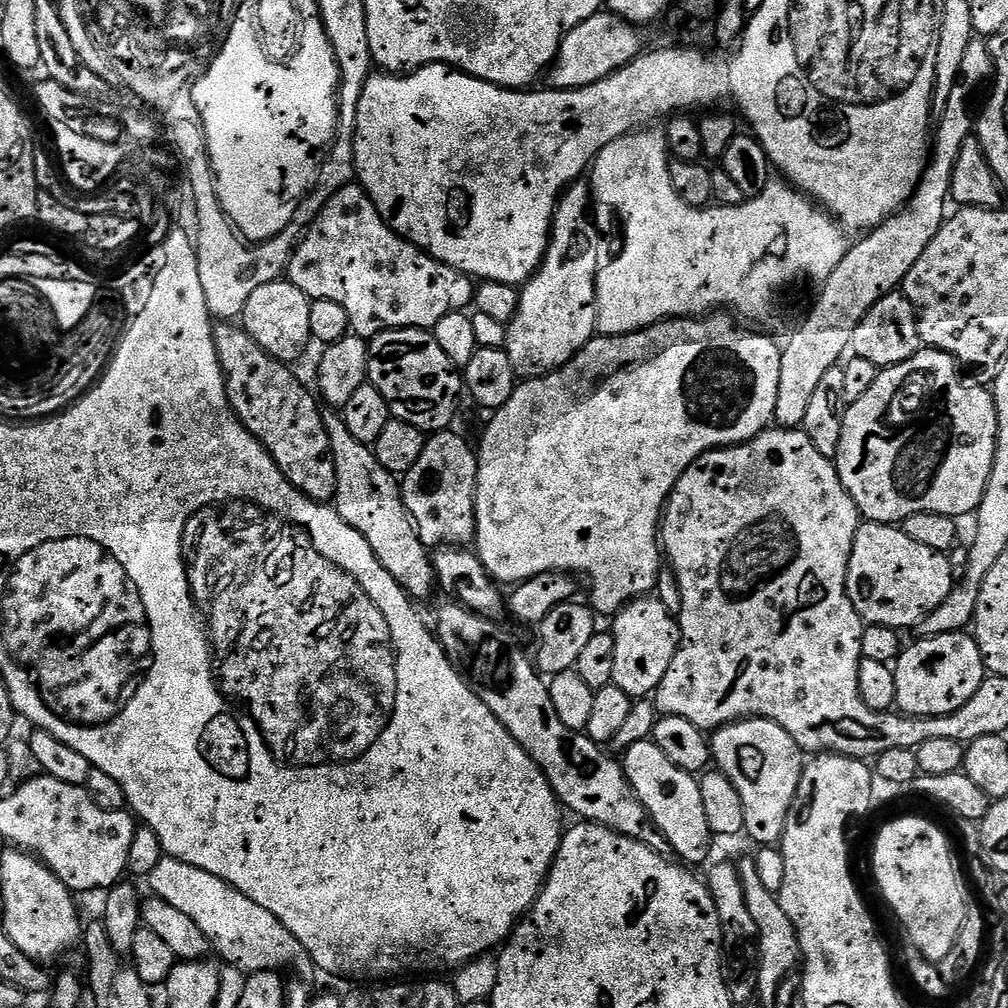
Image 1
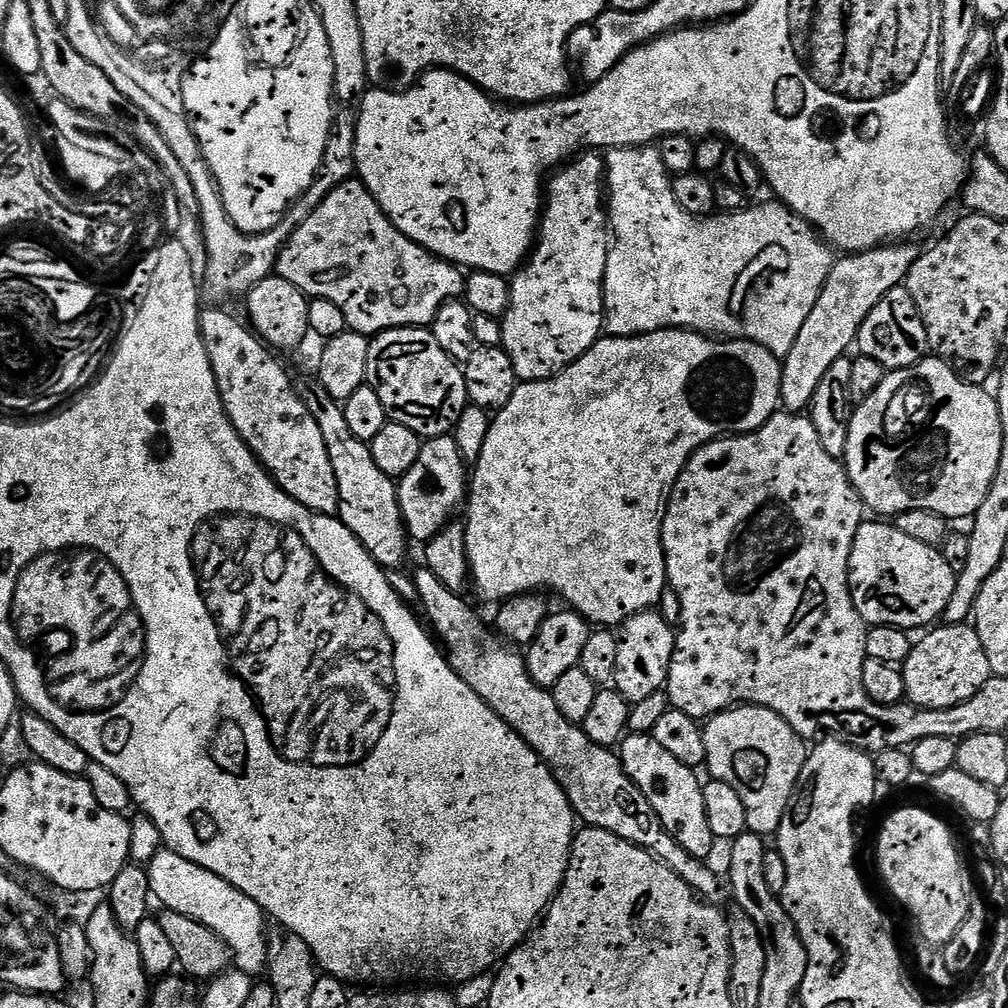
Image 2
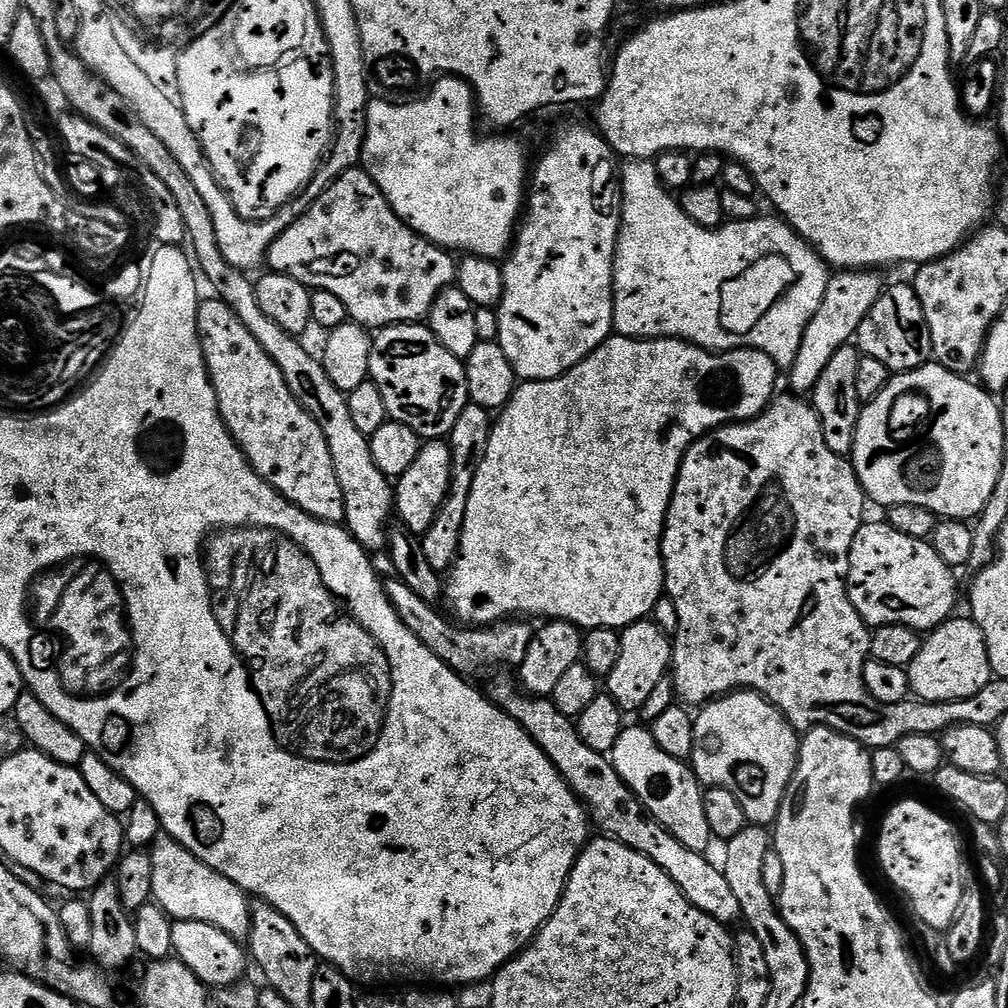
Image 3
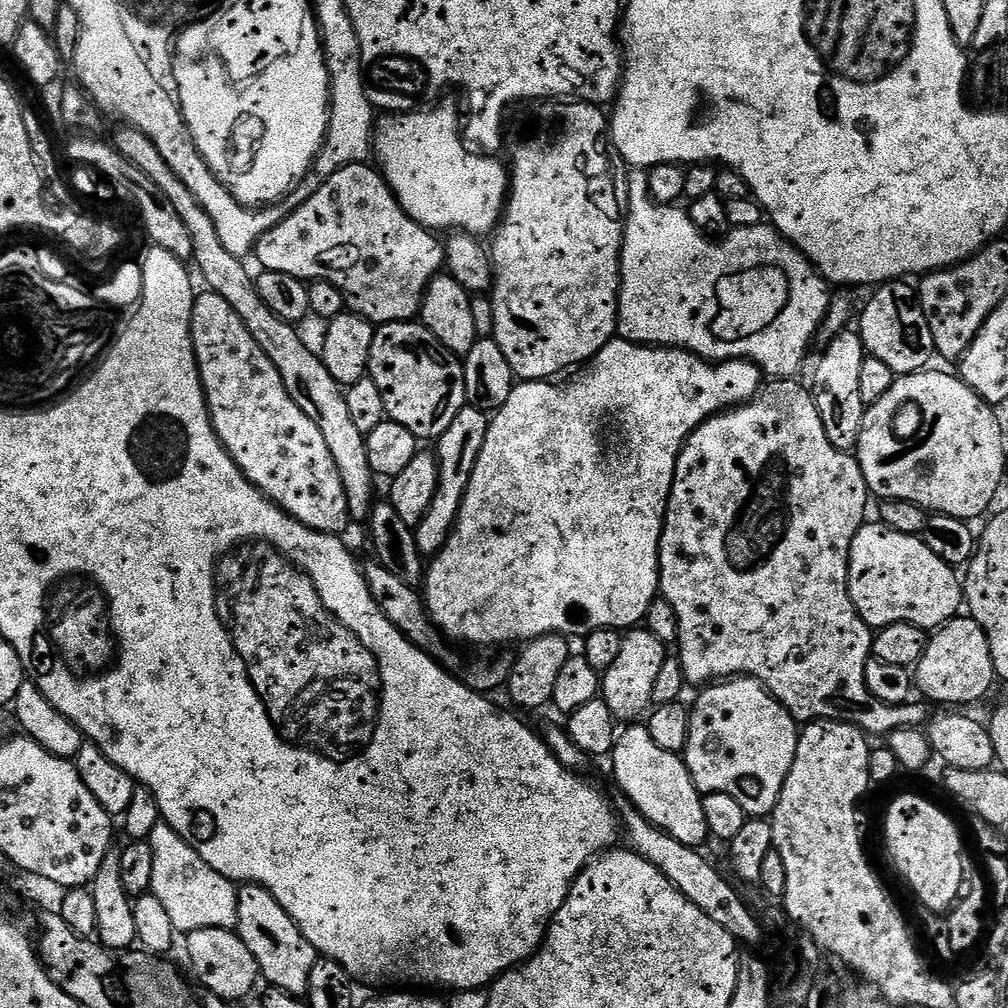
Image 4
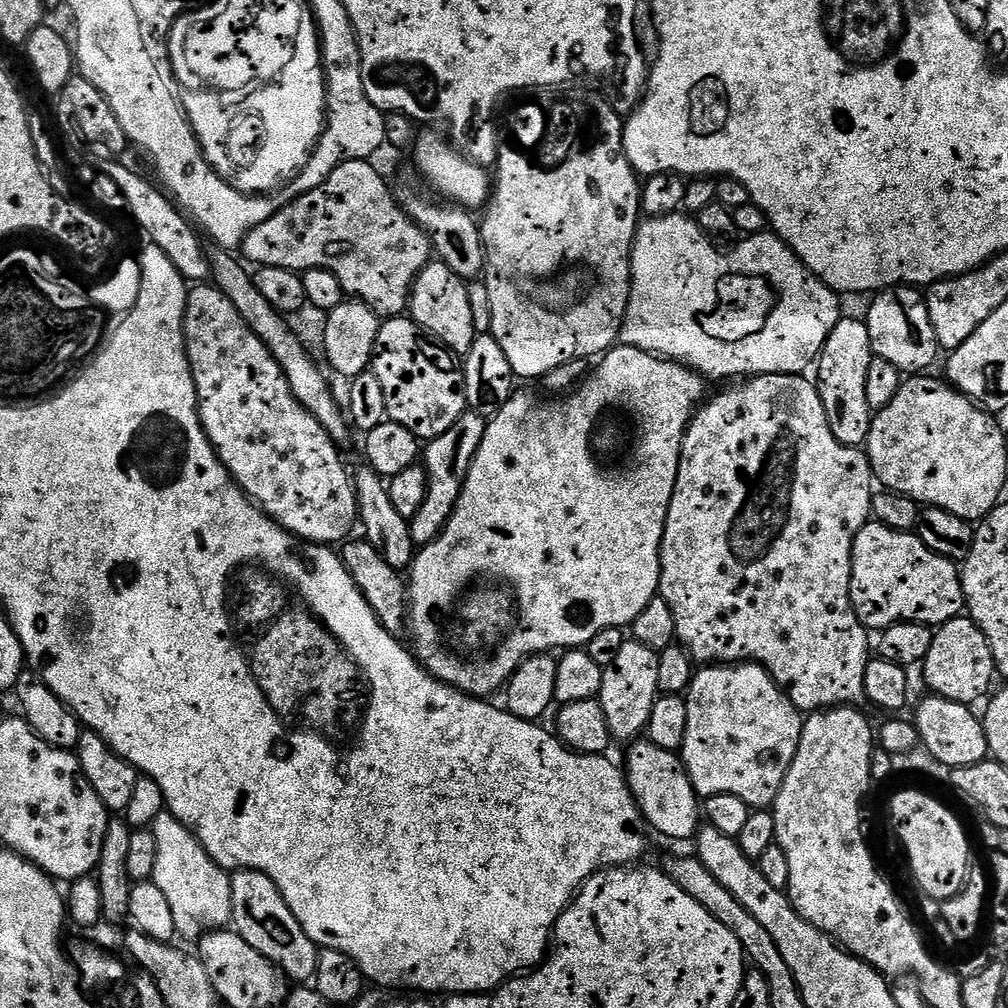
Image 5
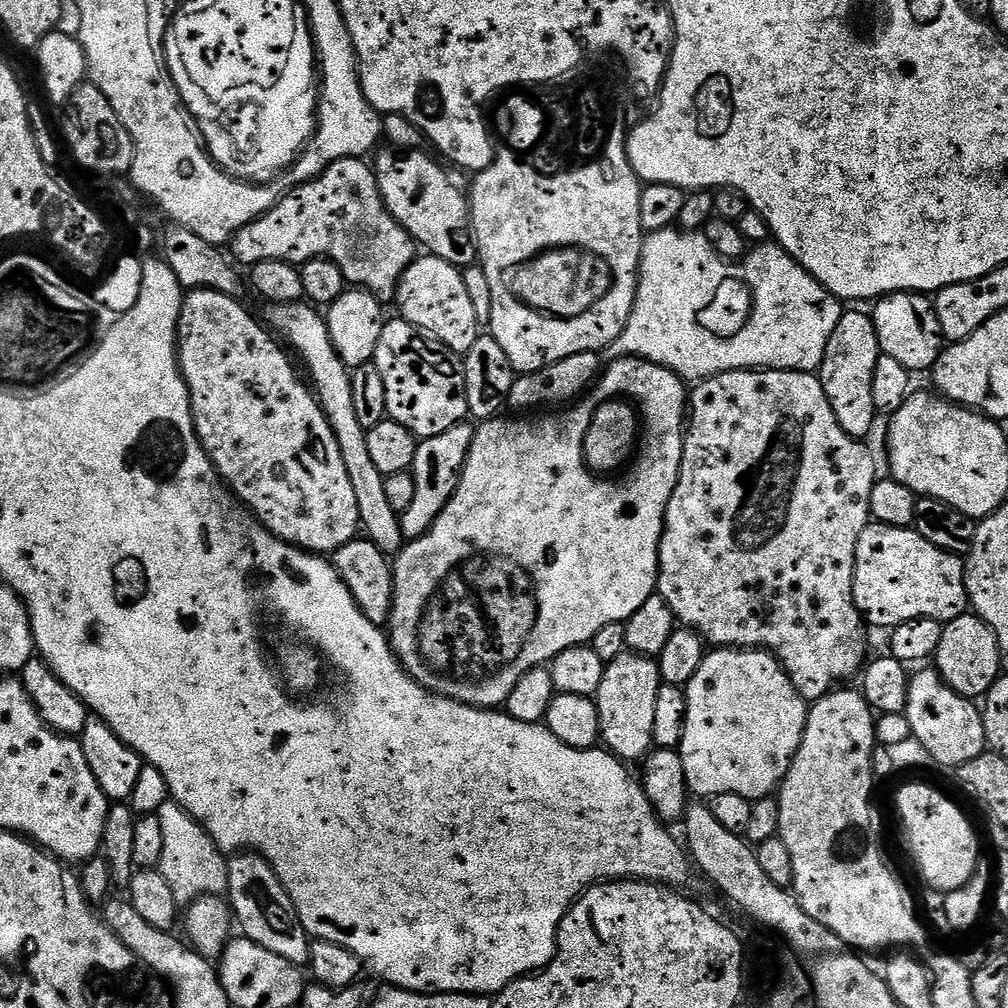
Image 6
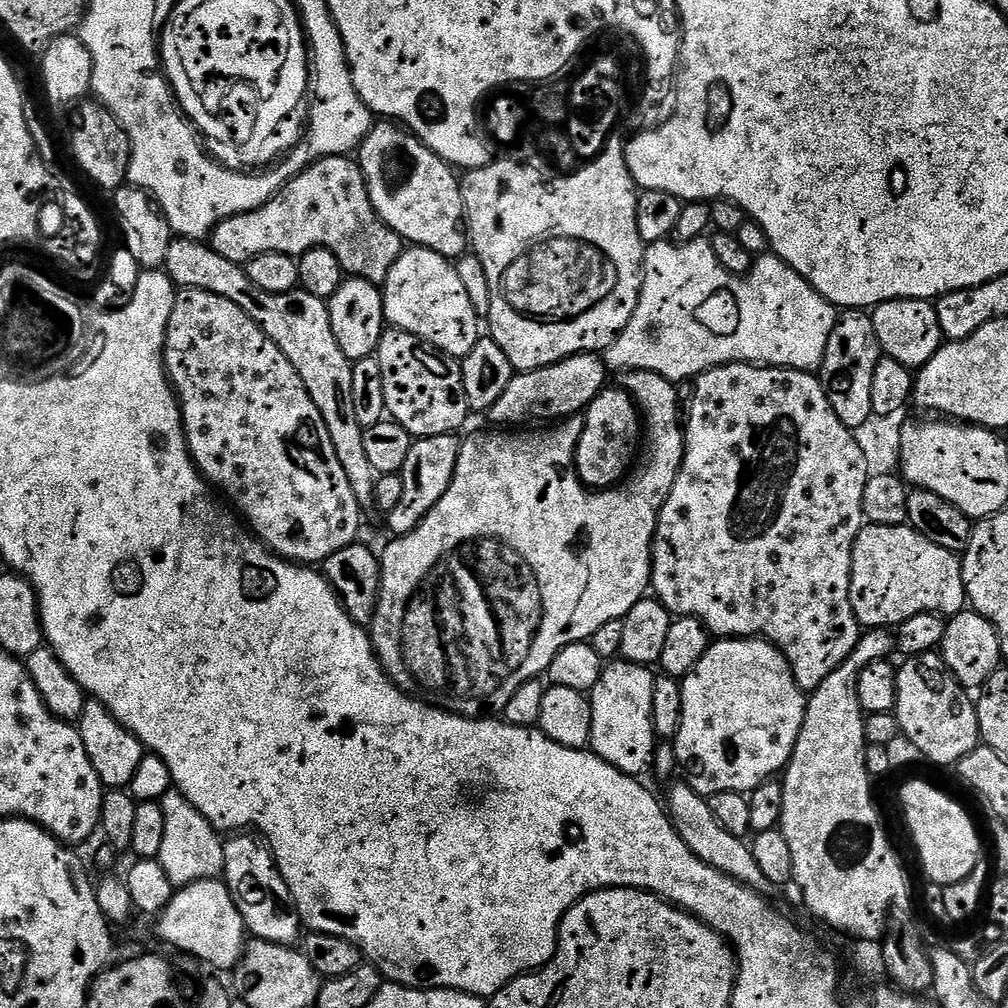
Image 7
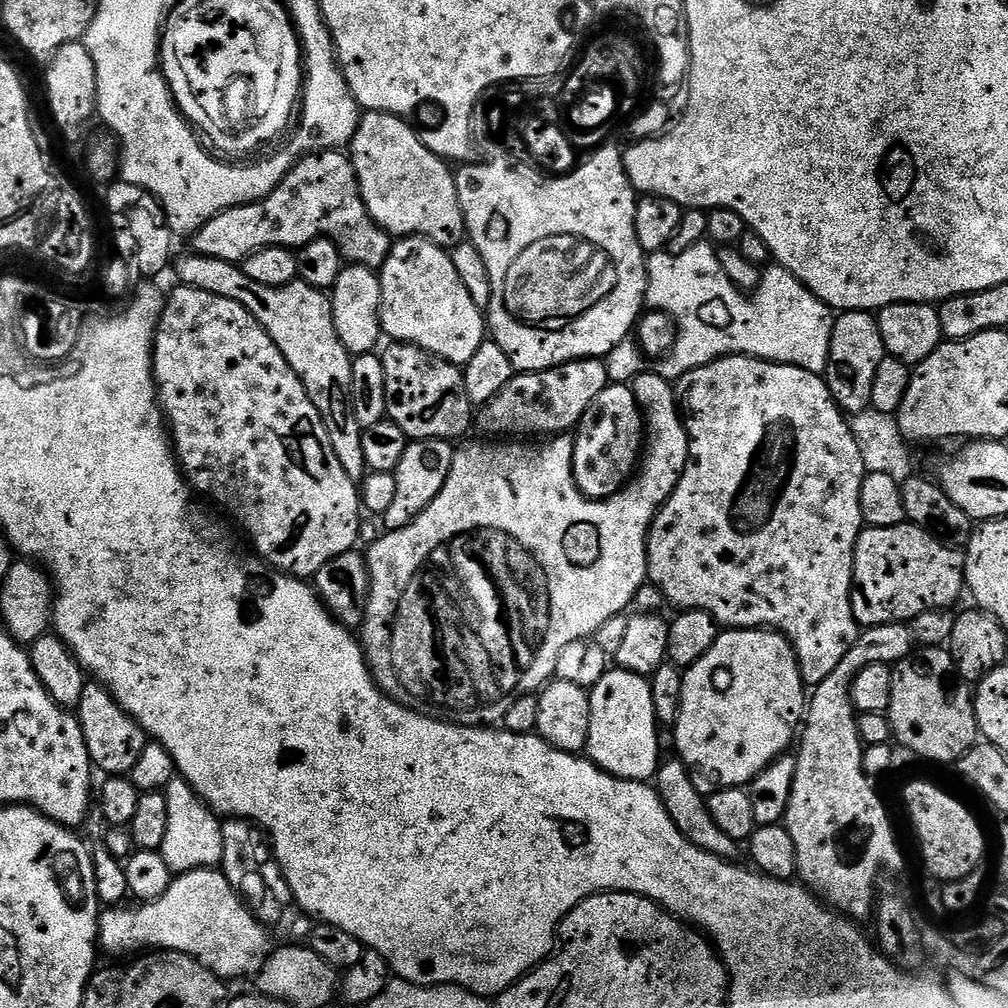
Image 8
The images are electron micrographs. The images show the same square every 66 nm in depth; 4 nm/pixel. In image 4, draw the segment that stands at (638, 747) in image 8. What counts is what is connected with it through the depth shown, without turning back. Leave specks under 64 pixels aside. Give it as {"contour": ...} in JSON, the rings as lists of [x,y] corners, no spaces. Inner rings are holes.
{"contour":[[[637,627],[624,636],[622,651],[614,661],[614,666],[602,673],[602,699],[606,706],[610,706],[617,721],[636,722],[639,721],[636,719],[640,715],[643,717],[649,711],[654,694],[654,682],[662,671],[662,662],[665,659],[666,645],[658,642],[658,638],[654,638],[654,634],[650,634],[647,628]]]}

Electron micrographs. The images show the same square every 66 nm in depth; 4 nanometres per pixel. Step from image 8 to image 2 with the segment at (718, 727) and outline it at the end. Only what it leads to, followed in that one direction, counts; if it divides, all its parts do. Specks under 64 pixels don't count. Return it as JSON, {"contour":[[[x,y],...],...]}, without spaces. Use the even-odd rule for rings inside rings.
{"contour":[[[741,704],[738,708],[719,712],[703,725],[703,730],[706,744],[704,764],[709,772],[707,775],[713,780],[724,780],[734,786],[738,798],[742,798],[742,806],[746,806],[748,831],[765,838],[775,837],[776,831],[782,826],[782,818],[792,795],[796,793],[796,783],[810,751],[805,737],[799,736],[774,710],[759,708],[756,704]]]}

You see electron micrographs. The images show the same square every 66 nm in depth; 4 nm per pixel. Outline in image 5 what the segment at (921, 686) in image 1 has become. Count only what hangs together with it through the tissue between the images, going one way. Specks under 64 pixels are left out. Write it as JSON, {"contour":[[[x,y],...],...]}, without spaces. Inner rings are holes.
{"contour":[[[964,614],[947,620],[933,631],[930,654],[926,654],[922,671],[925,682],[932,687],[929,689],[935,695],[969,706],[975,705],[975,700],[983,701],[989,695],[992,676],[997,675],[986,634],[982,634],[980,627]]]}

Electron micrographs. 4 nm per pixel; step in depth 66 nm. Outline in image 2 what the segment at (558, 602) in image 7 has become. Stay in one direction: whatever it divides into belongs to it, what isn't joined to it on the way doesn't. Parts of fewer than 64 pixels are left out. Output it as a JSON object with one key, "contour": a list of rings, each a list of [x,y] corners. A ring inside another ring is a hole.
{"contour":[[[663,328],[641,336],[605,335],[596,341],[582,358],[566,366],[548,380],[529,380],[517,383],[514,394],[506,406],[492,416],[490,434],[486,434],[486,446],[474,462],[470,476],[470,491],[466,497],[468,520],[464,524],[464,541],[468,551],[468,571],[471,583],[484,600],[503,602],[510,596],[524,592],[539,593],[540,588],[553,588],[567,607],[584,617],[592,626],[620,626],[638,612],[655,609],[662,594],[669,587],[662,526],[668,503],[678,478],[688,465],[688,459],[703,444],[725,436],[742,436],[762,427],[781,407],[781,361],[770,350],[749,340],[726,340],[691,332],[689,328]]]}

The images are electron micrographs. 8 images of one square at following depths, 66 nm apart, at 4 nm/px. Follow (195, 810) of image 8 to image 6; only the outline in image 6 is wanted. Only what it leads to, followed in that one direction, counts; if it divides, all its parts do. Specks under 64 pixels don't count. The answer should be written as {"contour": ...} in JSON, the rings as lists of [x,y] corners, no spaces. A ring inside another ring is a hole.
{"contour":[[[171,798],[160,807],[158,815],[162,822],[162,858],[158,871],[170,882],[177,905],[187,906],[202,896],[223,897],[228,890],[228,860],[210,834]]]}

